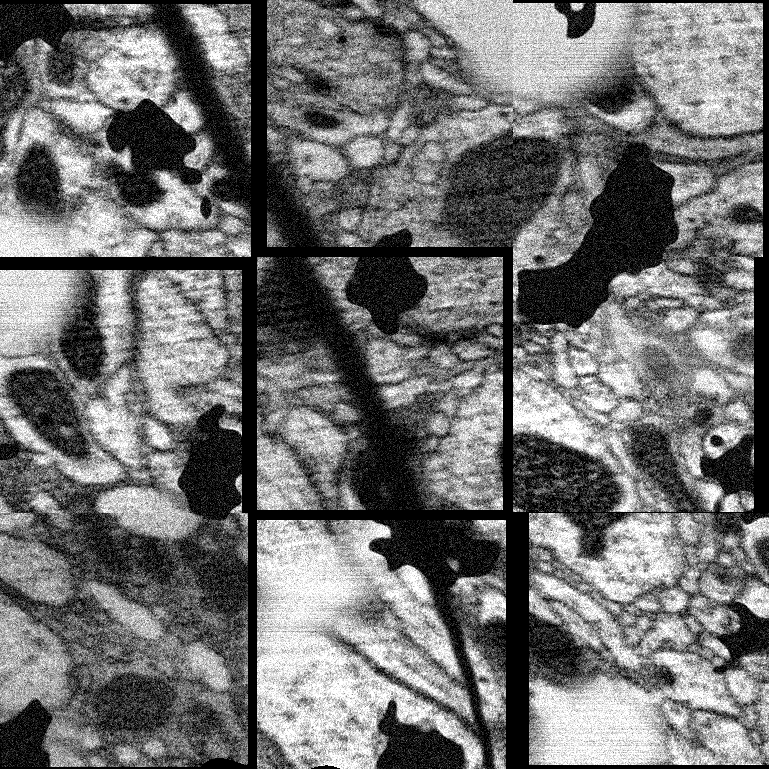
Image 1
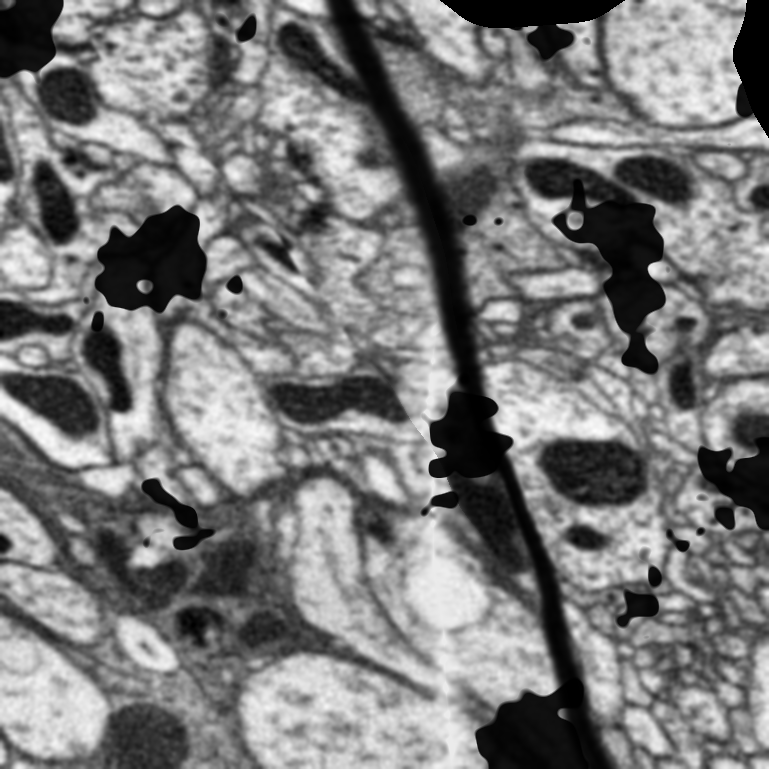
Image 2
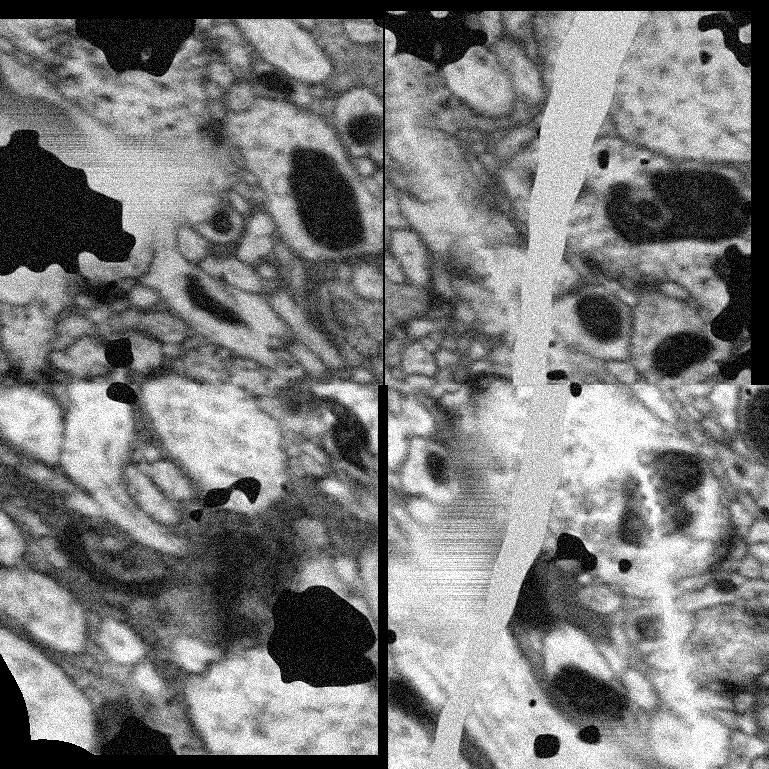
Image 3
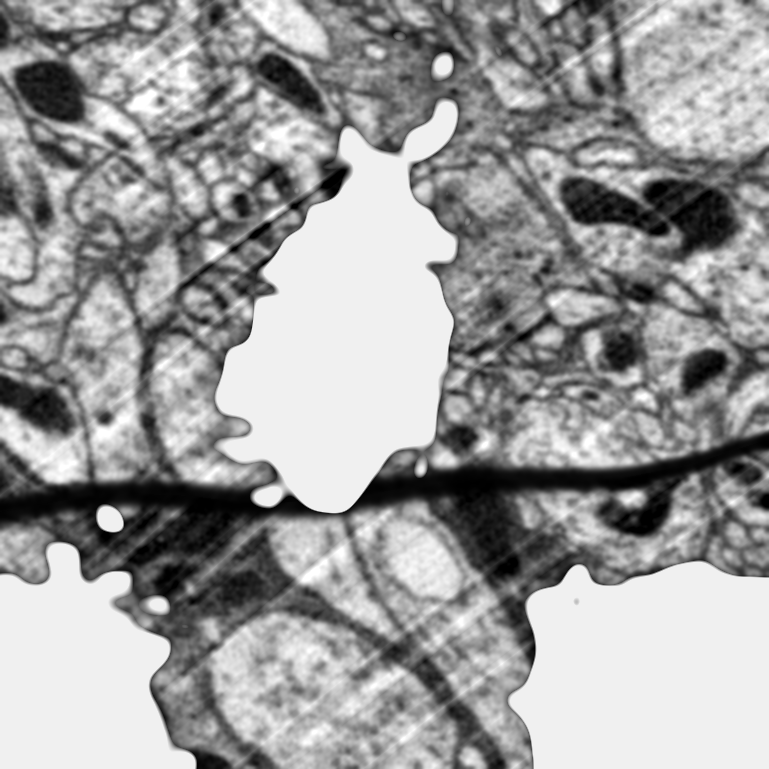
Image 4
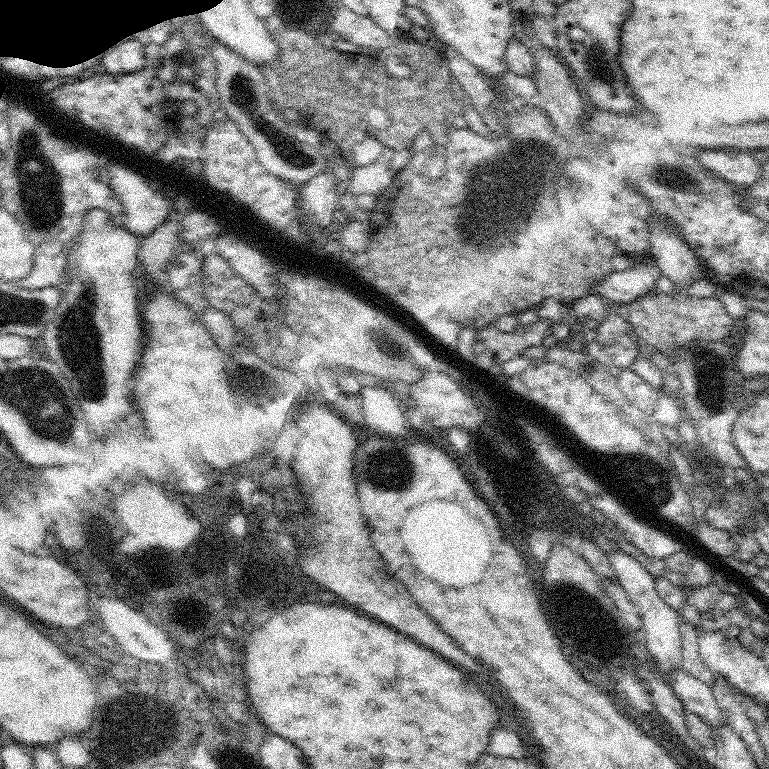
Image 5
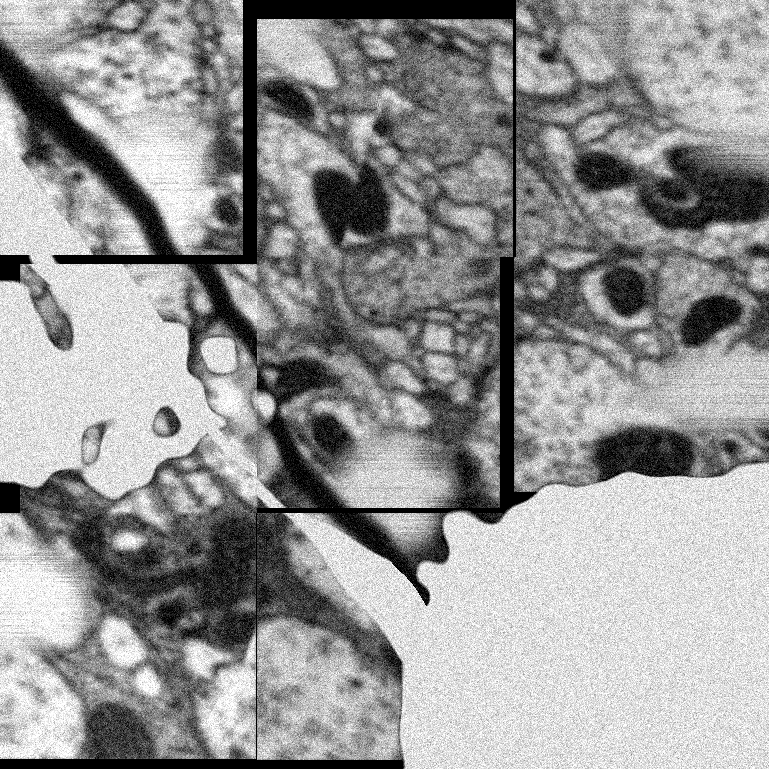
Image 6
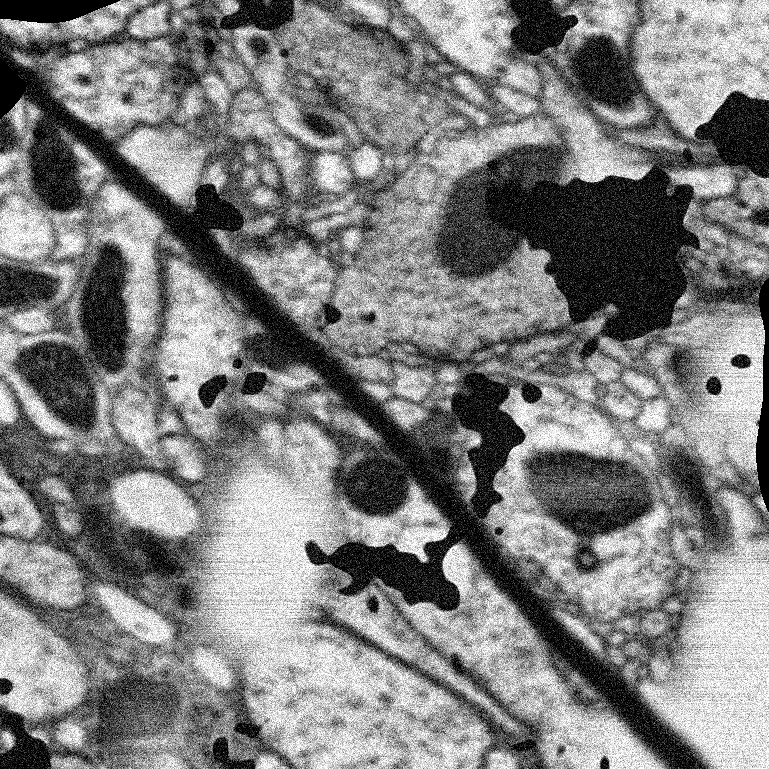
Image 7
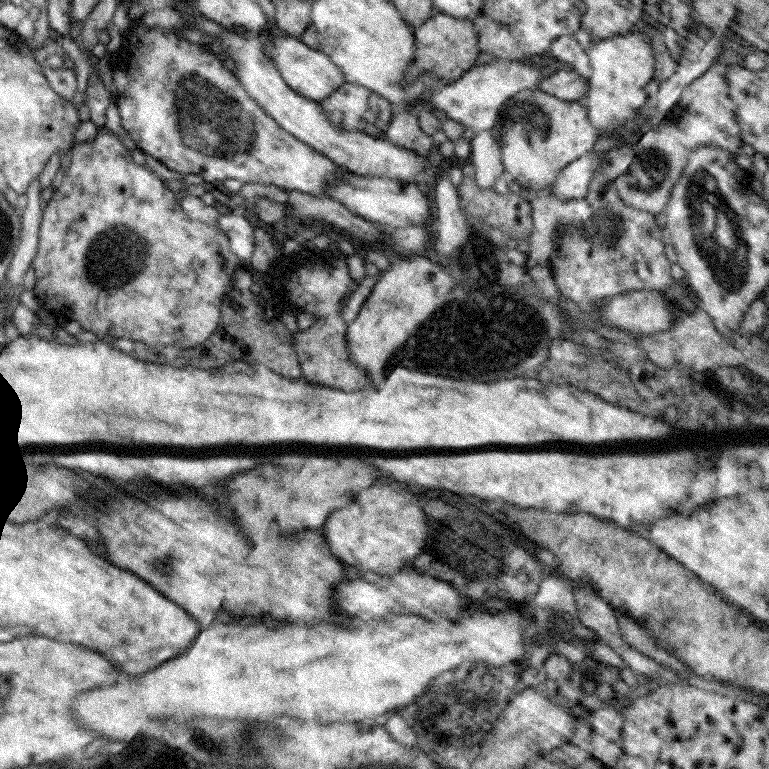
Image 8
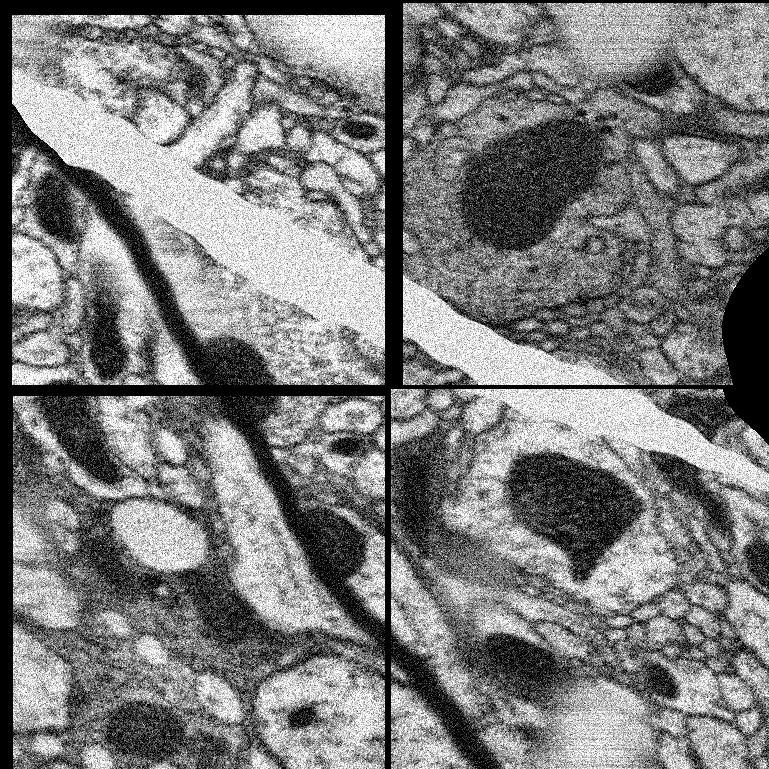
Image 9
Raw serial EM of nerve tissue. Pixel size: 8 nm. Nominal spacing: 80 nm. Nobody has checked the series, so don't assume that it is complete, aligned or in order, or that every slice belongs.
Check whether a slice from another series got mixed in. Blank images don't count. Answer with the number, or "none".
8

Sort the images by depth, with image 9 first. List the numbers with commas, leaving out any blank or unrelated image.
9, 1, 7, 5, 2, 4, 6, 3

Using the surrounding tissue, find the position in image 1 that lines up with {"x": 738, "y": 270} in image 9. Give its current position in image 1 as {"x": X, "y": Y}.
{"x": 675, "y": 301}

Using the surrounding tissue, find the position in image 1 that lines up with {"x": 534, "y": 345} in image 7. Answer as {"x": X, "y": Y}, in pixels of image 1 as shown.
{"x": 520, "y": 333}

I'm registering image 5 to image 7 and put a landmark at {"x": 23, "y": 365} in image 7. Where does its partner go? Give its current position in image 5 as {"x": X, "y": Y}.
{"x": 4, "y": 387}

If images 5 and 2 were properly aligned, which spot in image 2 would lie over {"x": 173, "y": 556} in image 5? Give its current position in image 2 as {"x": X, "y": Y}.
{"x": 184, "y": 567}

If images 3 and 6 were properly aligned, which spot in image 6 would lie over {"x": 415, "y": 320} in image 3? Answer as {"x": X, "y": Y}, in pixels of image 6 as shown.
{"x": 444, "y": 300}

